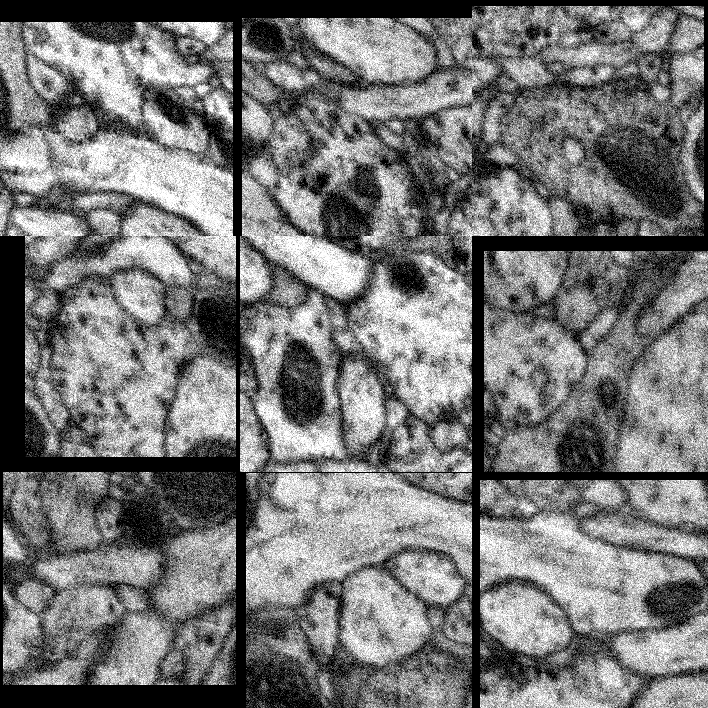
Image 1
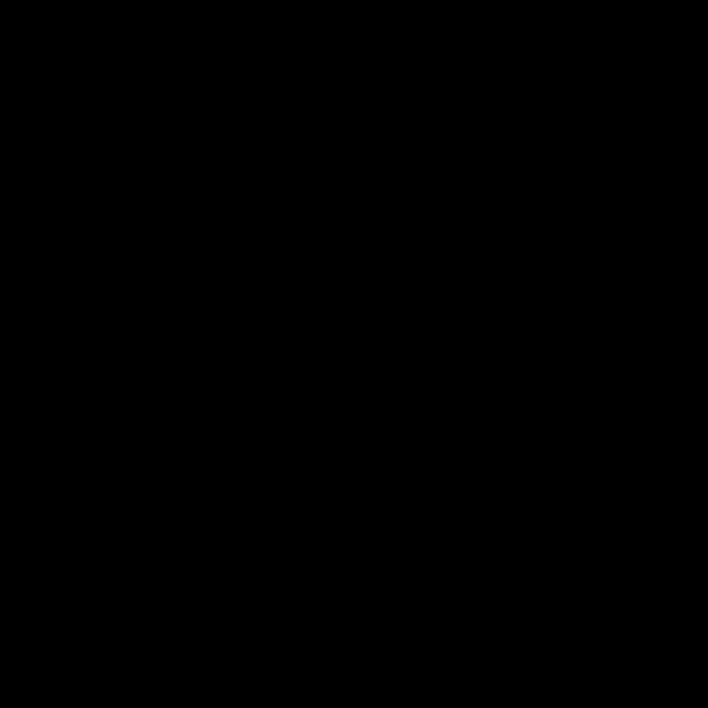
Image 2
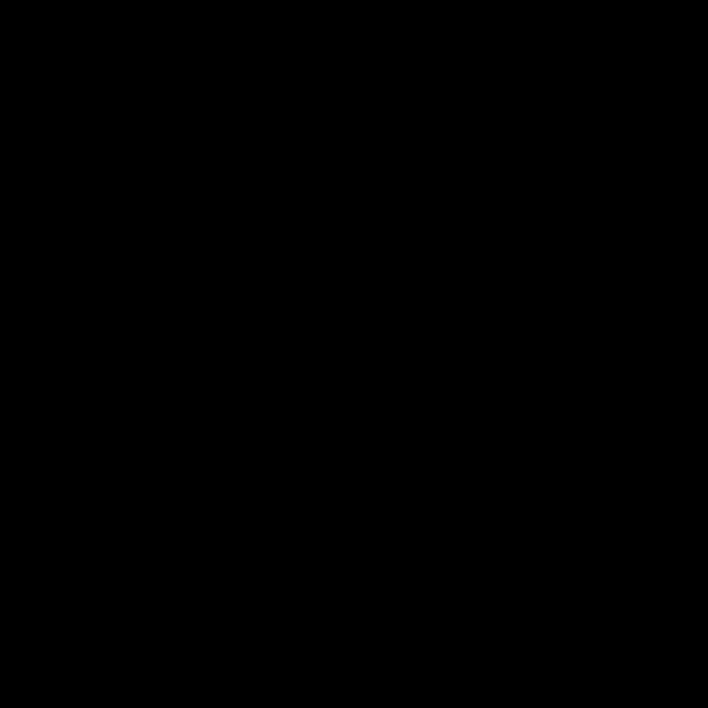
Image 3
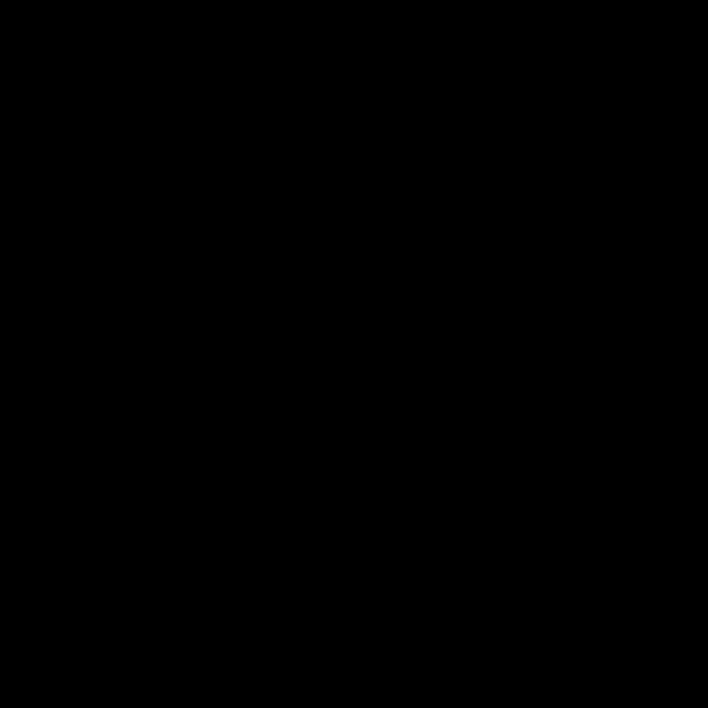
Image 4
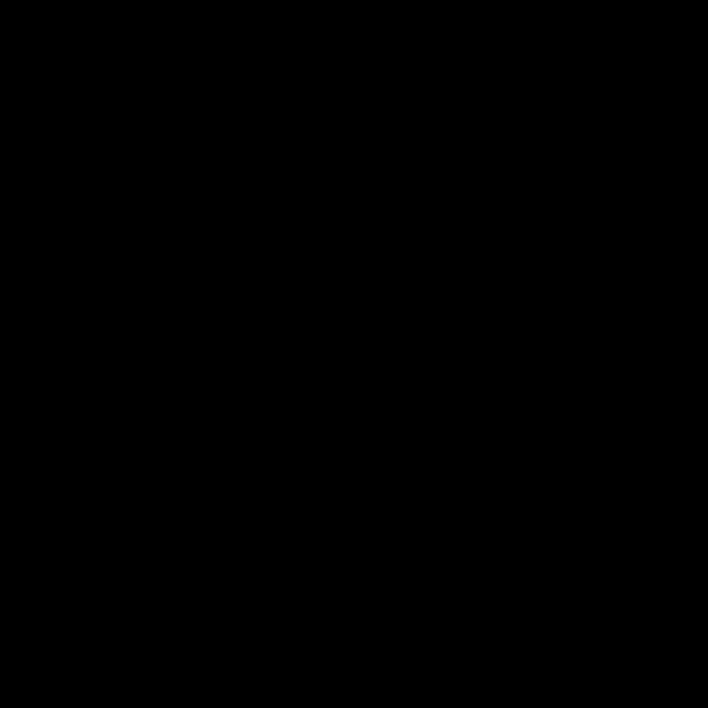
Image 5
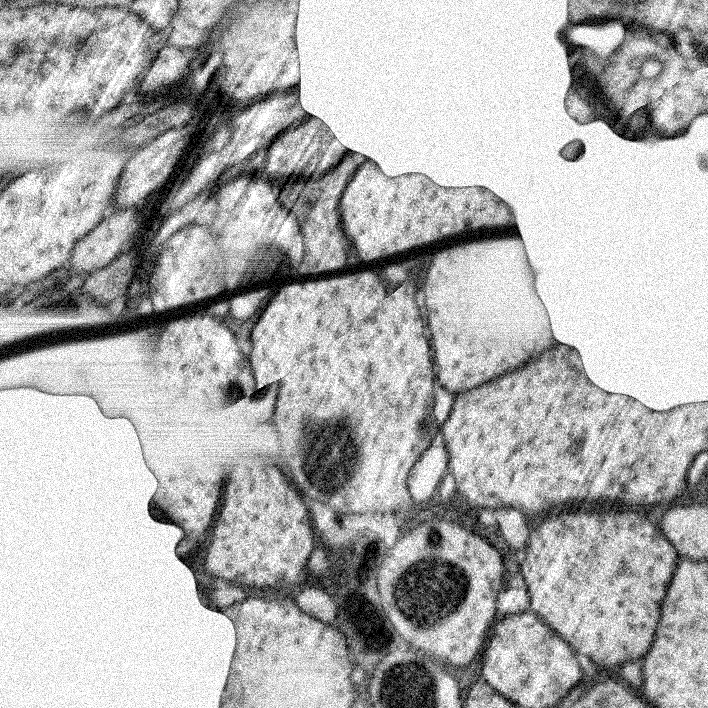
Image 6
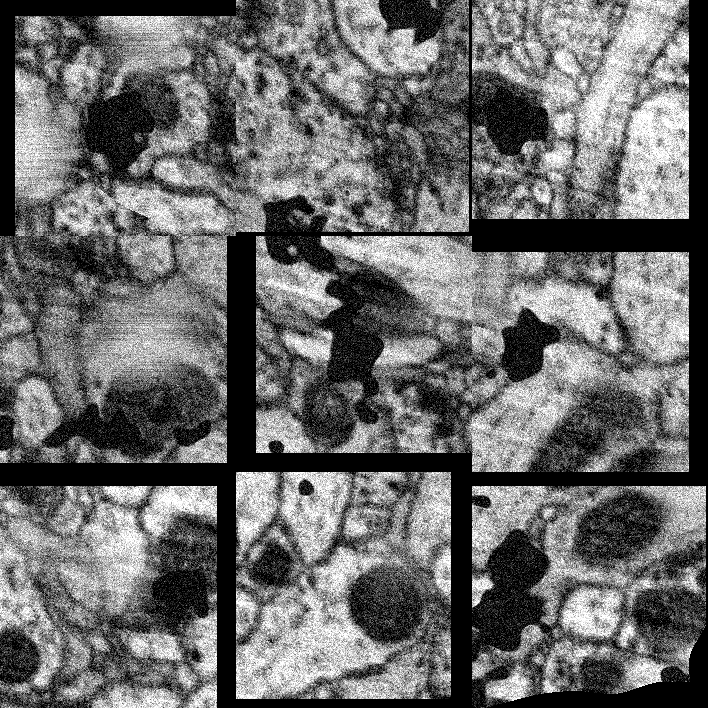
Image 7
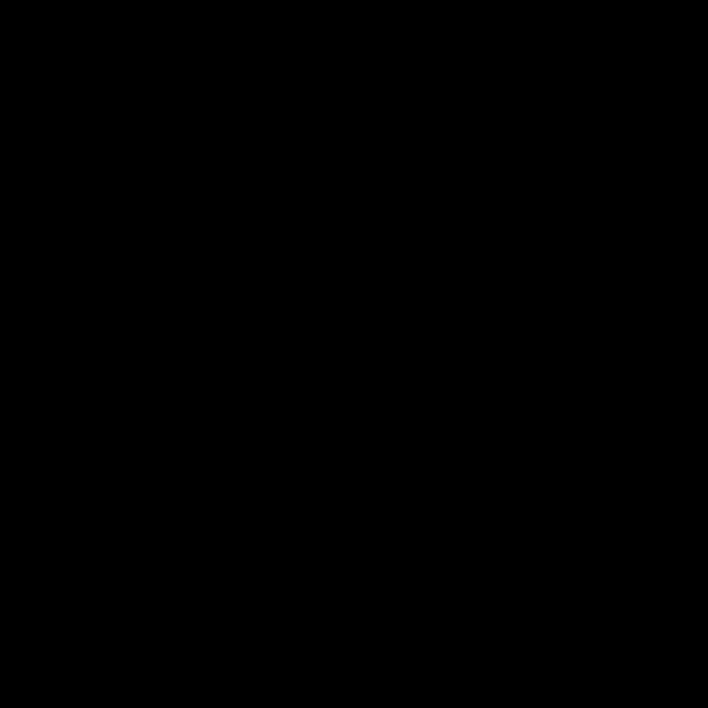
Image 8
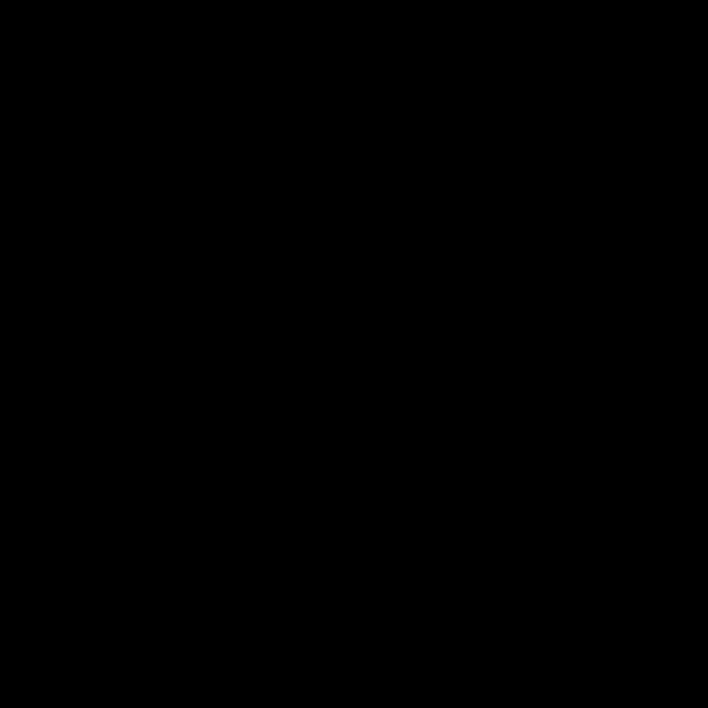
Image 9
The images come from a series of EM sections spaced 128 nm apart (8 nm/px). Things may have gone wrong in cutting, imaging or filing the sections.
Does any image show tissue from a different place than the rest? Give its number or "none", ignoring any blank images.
6

